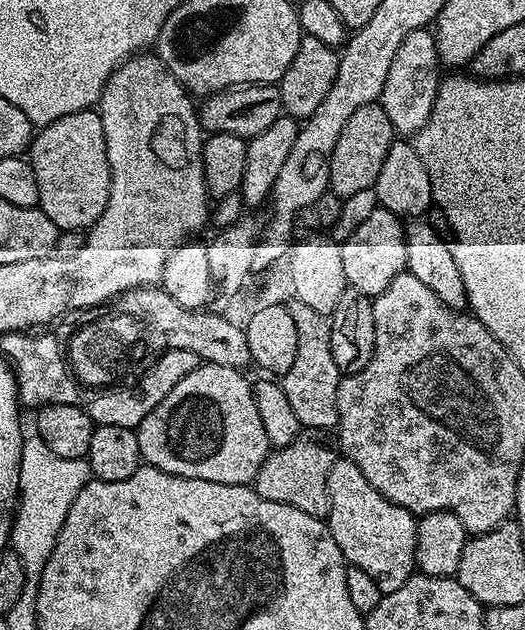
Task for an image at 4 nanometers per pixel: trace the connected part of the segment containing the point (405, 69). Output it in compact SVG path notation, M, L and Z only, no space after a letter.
M428 28L410 32L410 36L402 40L398 52L394 52L390 72L386 72L386 84L382 84L378 99L386 116L390 116L390 124L397 135L414 136L430 120L430 112L442 81L440 70L442 63L436 51L435 33Z

